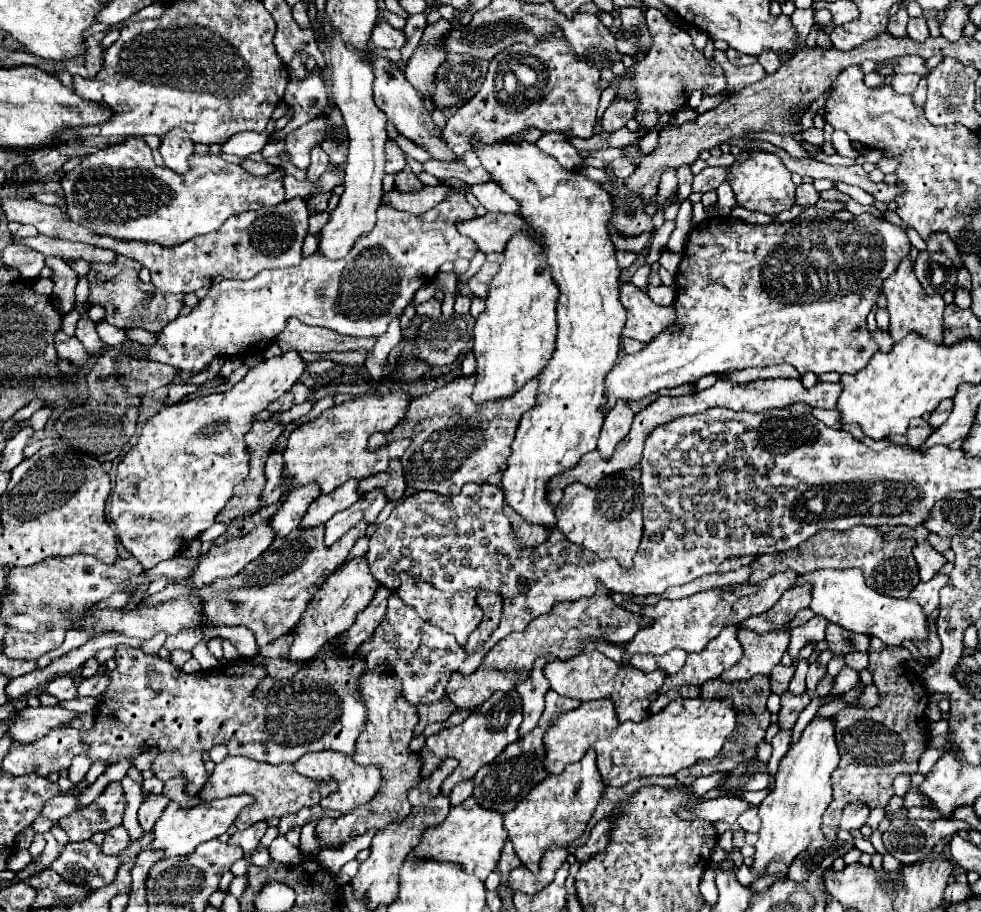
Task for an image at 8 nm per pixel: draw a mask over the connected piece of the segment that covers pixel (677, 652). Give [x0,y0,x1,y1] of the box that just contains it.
[648,649,686,675]

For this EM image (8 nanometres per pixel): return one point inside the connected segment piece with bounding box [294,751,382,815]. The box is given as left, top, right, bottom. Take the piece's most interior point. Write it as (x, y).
(357, 785)

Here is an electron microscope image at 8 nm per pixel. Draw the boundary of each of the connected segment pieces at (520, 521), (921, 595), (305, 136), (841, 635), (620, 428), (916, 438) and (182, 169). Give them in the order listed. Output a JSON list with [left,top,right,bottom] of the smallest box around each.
[[504,505,552,545],[910,575,948,615],[286,117,326,169],[826,625,870,657],[598,401,634,461],[890,419,934,449],[160,129,194,173]]

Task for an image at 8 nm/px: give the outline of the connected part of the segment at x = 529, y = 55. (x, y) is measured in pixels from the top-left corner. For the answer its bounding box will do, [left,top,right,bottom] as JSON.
[440,31,600,157]

